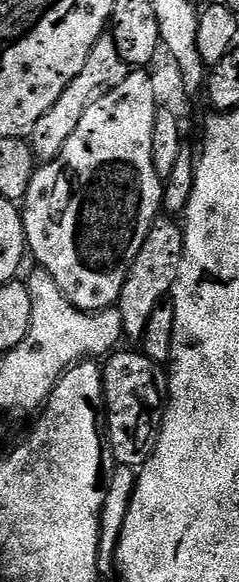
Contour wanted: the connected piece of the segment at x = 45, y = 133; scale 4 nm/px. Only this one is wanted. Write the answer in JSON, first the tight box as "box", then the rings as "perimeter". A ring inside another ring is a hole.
{"box":[27,34,131,164],"perimeter":[[[112,34],[101,35],[99,41],[95,41],[95,49],[91,49],[90,55],[87,56],[87,65],[83,65],[79,77],[75,77],[75,81],[71,81],[71,85],[63,89],[63,97],[59,97],[59,101],[55,101],[55,105],[51,105],[51,109],[47,109],[47,113],[43,113],[39,121],[35,121],[35,129],[31,129],[27,140],[29,146],[33,148],[34,160],[38,164],[51,162],[61,152],[63,145],[67,145],[67,137],[75,133],[75,125],[83,121],[83,113],[87,113],[87,109],[91,109],[91,105],[99,97],[123,85],[130,70],[131,68],[119,57]]]}

